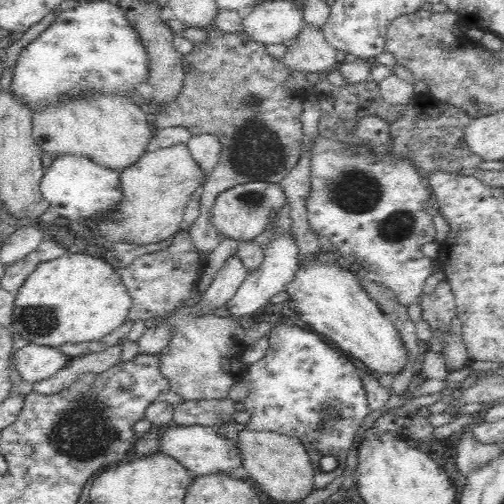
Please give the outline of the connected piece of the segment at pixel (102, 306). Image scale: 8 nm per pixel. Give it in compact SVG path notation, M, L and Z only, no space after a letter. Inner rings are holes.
M67 253L56 260L40 264L15 297L13 335L19 332L32 344L54 347L102 340L128 320L132 297L122 283L114 262L86 254Z

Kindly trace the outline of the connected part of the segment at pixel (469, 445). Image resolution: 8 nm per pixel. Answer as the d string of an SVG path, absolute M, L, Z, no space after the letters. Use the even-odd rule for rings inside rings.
M472 426L468 427L466 433L462 433L457 444L456 466L459 474L467 476L484 463L495 459L501 454L501 445L482 444L474 438L474 433L470 432Z

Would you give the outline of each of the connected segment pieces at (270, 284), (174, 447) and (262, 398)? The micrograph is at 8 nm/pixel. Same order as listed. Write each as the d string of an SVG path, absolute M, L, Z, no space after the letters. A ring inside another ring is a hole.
M282 233L282 236L270 243L270 246L264 251L264 255L265 258L260 268L246 276L246 280L236 290L236 294L232 296L230 303L227 303L226 308L230 311L228 318L246 322L244 318L248 318L250 314L254 314L256 310L260 310L262 306L268 304L270 298L276 296L278 292L284 292L286 286L296 278L301 258L299 257L297 241L292 234Z
M170 426L159 437L159 453L172 456L178 460L192 476L208 476L214 472L232 474L236 468L243 466L243 457L236 440L228 439L207 426Z
M292 320L294 324L276 324L268 332L268 352L262 360L256 364L248 366L248 370L243 376L243 383L248 389L248 396L244 399L245 410L248 411L249 418L244 427L254 432L278 432L286 436L297 438L307 450L312 468L314 469L314 488L324 490L328 484L332 484L334 478L338 478L346 468L347 455L352 446L352 440L360 428L360 424L369 410L367 407L367 396L361 381L362 372L352 366L344 356L340 356L336 350L332 350L328 344L322 342L323 337L312 332ZM328 409L340 411L338 420L324 422L323 412ZM332 455L338 460L336 468L330 472L322 471L320 459Z

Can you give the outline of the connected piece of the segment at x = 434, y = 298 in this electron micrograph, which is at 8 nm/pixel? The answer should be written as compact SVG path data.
M447 280L440 281L432 294L420 296L418 304L422 308L422 319L428 322L430 329L445 331L444 339L448 336L448 327L457 313L456 297Z

